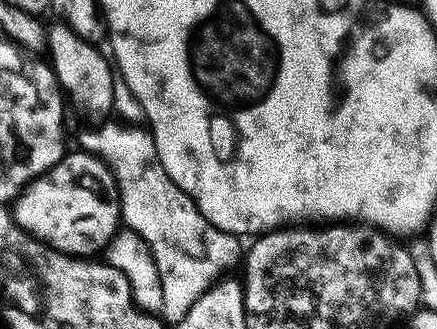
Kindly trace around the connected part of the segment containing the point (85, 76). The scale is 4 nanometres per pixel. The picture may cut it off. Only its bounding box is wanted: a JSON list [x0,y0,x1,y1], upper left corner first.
[48,24,115,118]

